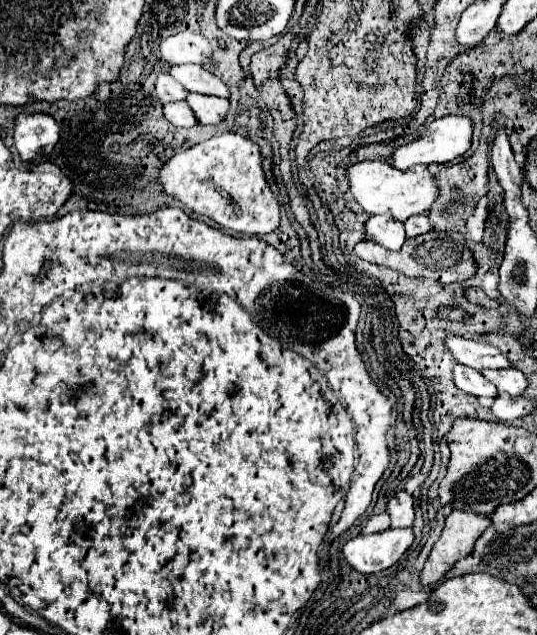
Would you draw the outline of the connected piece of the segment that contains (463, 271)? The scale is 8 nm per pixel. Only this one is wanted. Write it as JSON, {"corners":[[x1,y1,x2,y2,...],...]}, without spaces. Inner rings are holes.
{"corners":[[429,231,425,235,411,237,405,241,401,251,397,251,397,253,383,249,381,245,377,245,373,241,361,241,355,245,355,253,369,263,391,267,407,277,431,277,443,285,463,283,477,273,477,261,473,259,469,245,465,243,463,233,459,233,459,231]]}

